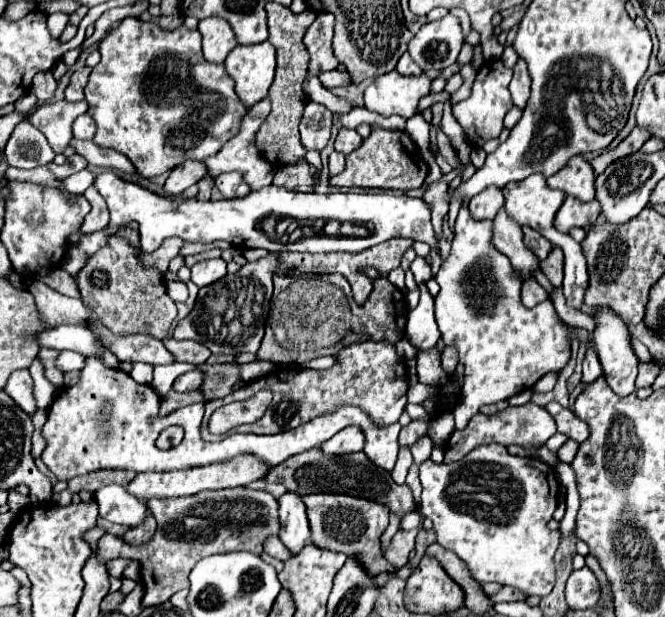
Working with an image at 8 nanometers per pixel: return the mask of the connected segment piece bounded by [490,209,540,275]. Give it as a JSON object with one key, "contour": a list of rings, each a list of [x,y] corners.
{"contour":[[[500,209],[494,217],[494,229],[492,229],[492,241],[490,241],[500,253],[504,253],[512,267],[532,275],[534,269],[538,269],[538,259],[530,255],[530,251],[522,243],[522,229],[516,221],[508,217],[504,209]]]}

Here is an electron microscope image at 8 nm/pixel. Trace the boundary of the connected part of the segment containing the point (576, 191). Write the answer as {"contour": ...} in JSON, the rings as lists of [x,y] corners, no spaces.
{"contour":[[[572,157],[566,163],[566,169],[562,173],[556,173],[554,177],[548,177],[550,189],[560,189],[566,195],[578,197],[580,201],[592,201],[594,199],[594,171],[592,165],[584,157]]]}

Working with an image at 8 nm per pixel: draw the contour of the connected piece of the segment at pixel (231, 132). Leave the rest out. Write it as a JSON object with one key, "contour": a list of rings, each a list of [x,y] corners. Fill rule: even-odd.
{"contour":[[[126,17],[98,43],[98,51],[102,59],[92,69],[84,89],[90,105],[88,113],[98,125],[92,141],[100,147],[124,153],[134,163],[140,177],[156,177],[172,171],[184,159],[204,161],[218,153],[220,147],[238,133],[240,121],[248,113],[248,107],[242,105],[234,91],[234,81],[226,73],[224,63],[208,63],[202,57],[200,33],[186,29],[184,25],[170,31],[154,21]]]}

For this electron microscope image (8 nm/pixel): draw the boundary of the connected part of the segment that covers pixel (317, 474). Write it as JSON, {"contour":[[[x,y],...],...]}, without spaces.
{"contour":[[[314,447],[314,449],[308,449],[304,453],[298,453],[298,455],[290,457],[290,459],[286,459],[278,467],[270,469],[270,473],[266,475],[264,481],[256,481],[250,487],[266,489],[278,499],[282,493],[286,493],[286,489],[282,485],[274,485],[274,483],[282,483],[288,491],[294,491],[298,495],[306,495],[306,493],[346,493],[346,495],[356,495],[356,497],[364,497],[364,499],[376,501],[376,503],[384,503],[392,511],[402,513],[402,515],[414,509],[412,491],[408,489],[408,485],[396,485],[392,481],[390,473],[380,469],[378,465],[374,465],[364,453],[350,453],[350,455],[334,457],[334,455],[322,453],[320,447]]]}

